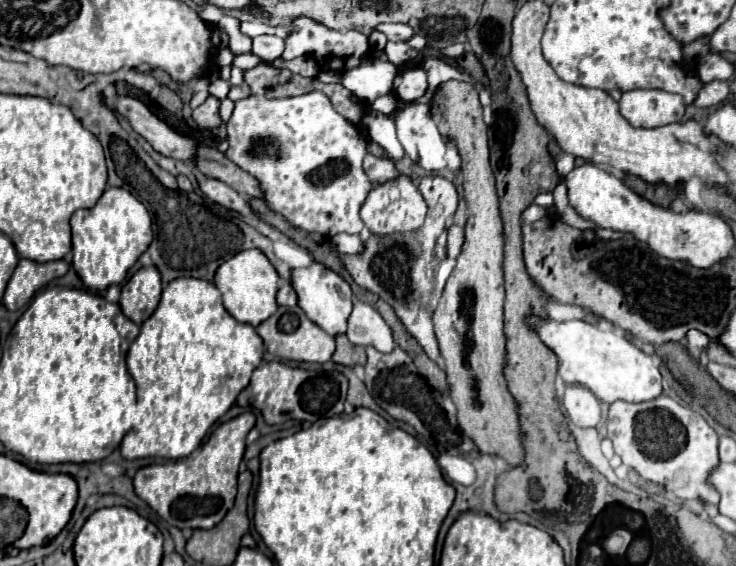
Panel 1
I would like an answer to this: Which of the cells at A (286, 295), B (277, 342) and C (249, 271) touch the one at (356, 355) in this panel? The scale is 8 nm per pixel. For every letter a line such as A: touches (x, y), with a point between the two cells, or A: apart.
A: apart
B: touches (334, 351)
C: apart

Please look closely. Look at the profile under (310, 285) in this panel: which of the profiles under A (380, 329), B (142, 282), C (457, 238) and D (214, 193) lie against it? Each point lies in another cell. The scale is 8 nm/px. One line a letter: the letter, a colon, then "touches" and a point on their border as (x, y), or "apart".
A: touches (348, 316)
B: apart
C: apart
D: apart

